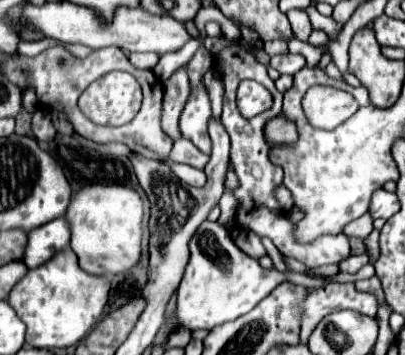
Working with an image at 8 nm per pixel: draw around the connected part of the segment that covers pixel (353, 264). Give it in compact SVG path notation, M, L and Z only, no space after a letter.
M365 253L363 255L349 255L347 259L343 259L339 263L339 269L345 273L357 273L363 265L367 265L367 261L369 261L369 257Z

